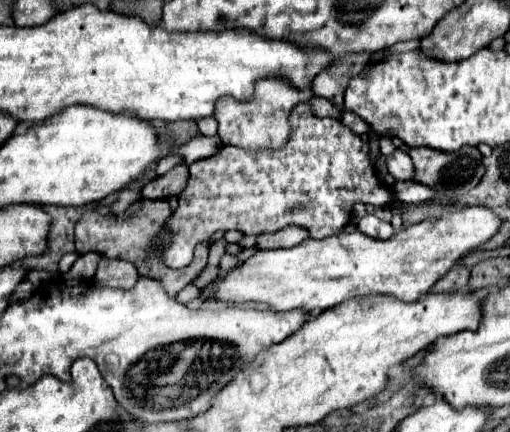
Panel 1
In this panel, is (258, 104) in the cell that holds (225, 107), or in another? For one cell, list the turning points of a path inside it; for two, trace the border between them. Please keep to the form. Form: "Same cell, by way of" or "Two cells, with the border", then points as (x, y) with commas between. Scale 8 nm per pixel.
Same cell, by way of (241, 107)

